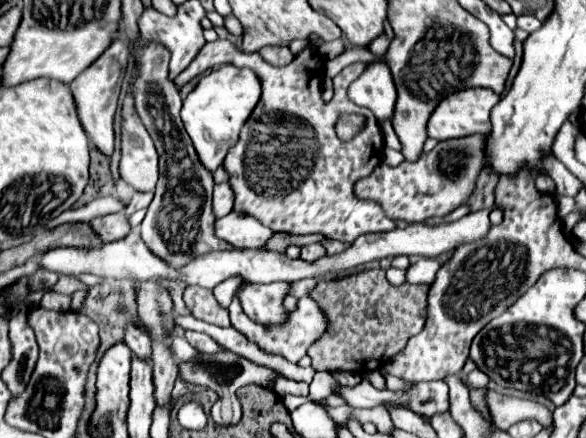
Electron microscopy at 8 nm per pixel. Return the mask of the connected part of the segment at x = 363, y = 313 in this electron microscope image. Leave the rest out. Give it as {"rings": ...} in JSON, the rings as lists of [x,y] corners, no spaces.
{"rings":[[[381,268],[363,270],[337,280],[319,280],[309,296],[323,308],[329,324],[327,332],[323,332],[307,352],[311,366],[315,370],[349,370],[359,374],[381,368],[423,328],[427,316],[427,292],[429,286],[393,288]]]}

